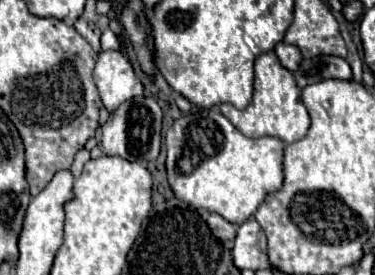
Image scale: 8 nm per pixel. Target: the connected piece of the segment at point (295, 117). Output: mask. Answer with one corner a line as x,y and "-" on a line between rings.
273,51
261,53
255,59
255,93
251,103
245,109
235,109
231,103
223,103
219,109
247,137
269,135
283,143
293,143
303,139
309,129
309,113
301,101
301,89

